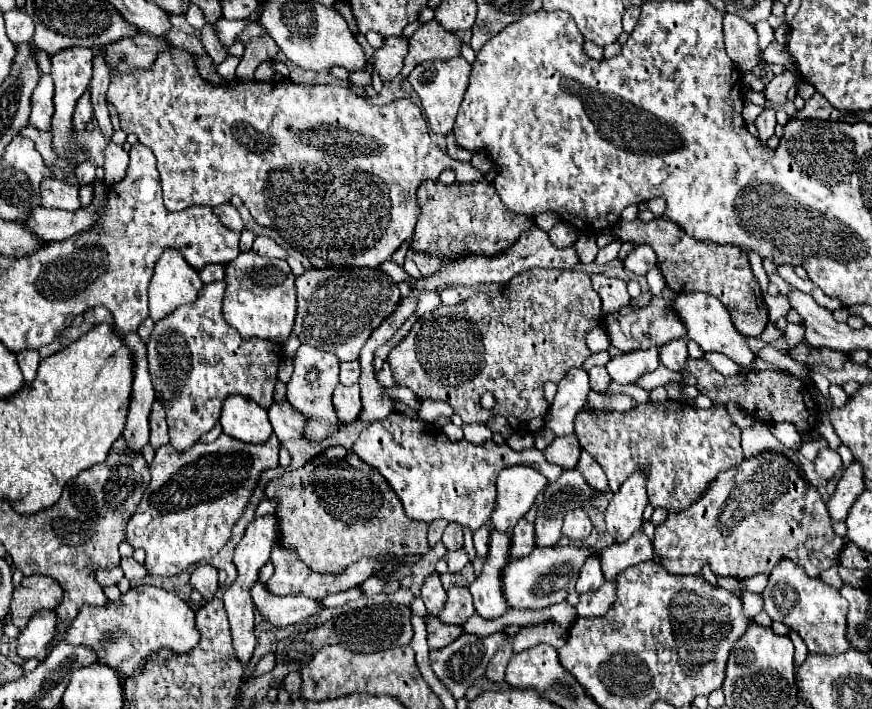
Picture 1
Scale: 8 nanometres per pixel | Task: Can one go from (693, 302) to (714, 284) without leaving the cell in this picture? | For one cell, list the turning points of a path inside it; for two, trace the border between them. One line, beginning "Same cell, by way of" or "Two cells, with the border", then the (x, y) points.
Two cells, with the border (678, 294), (703, 292), (707, 293), (708, 296), (716, 297), (716, 300), (719, 300), (720, 304), (727, 308), (732, 324), (747, 338)

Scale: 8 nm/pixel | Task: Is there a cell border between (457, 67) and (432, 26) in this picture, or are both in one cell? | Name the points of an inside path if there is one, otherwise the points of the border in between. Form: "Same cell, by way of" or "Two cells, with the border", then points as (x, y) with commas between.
Two cells, with the border (407, 78), (411, 74), (411, 71), (413, 71), (413, 69), (419, 63), (424, 63), (425, 61), (452, 59), (453, 57), (458, 57), (460, 54)

